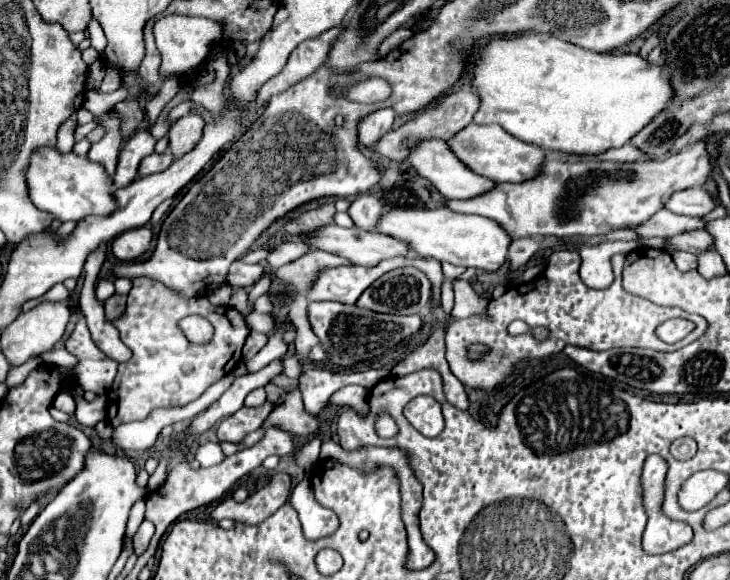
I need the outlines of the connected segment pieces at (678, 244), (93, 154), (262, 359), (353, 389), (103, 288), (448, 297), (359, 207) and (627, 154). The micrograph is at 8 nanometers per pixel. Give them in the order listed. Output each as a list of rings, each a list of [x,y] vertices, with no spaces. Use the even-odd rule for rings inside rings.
[[[700,230],[700,232],[684,232],[680,236],[670,238],[666,246],[674,246],[676,250],[700,254],[700,252],[706,252],[710,246],[714,246],[714,238],[706,230]]]
[[[106,112],[100,116],[100,124],[106,126],[106,136],[100,142],[92,144],[92,148],[88,152],[88,160],[104,164],[106,172],[114,174],[116,164],[118,164],[118,152],[122,146],[122,136],[118,130],[120,118],[114,112]]]
[[[278,328],[274,334],[270,334],[268,344],[266,344],[254,358],[244,360],[244,366],[246,366],[246,370],[248,370],[250,374],[262,370],[266,364],[270,364],[270,360],[276,360],[276,358],[280,358],[280,356],[286,354],[288,346],[282,342],[282,334],[284,334],[284,330],[286,330],[286,328]]]
[[[346,386],[346,388],[340,388],[336,392],[336,396],[332,396],[328,400],[328,404],[350,406],[350,408],[356,408],[358,412],[368,412],[366,396],[368,396],[368,392],[362,386]]]
[[[112,278],[100,280],[100,282],[98,282],[98,286],[96,286],[96,300],[106,302],[112,294],[114,294],[114,282],[112,282]]]
[[[446,280],[446,282],[442,284],[440,302],[442,302],[442,308],[452,308],[452,306],[454,306],[454,292],[452,292],[452,282],[450,282],[450,280]]]
[[[362,194],[352,202],[348,214],[352,216],[352,220],[354,220],[354,224],[358,228],[374,230],[378,220],[380,220],[380,216],[382,216],[382,204],[372,194]]]
[[[624,144],[620,148],[610,148],[608,152],[600,154],[600,160],[620,160],[620,162],[632,162],[638,158],[648,158],[648,156],[640,156],[640,152],[636,152],[636,148],[632,148],[632,144]]]

